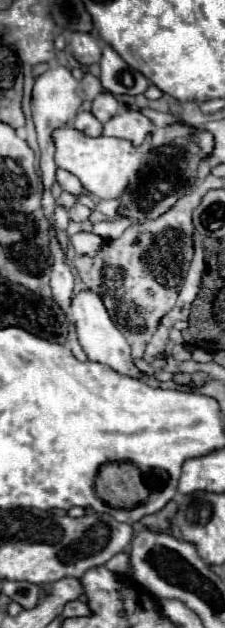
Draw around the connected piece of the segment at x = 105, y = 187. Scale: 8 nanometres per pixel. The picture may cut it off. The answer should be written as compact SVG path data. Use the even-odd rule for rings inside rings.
M71 126L55 130L53 138L55 138L55 148L57 148L55 164L59 168L75 174L87 192L91 192L103 200L119 198L123 194L123 188L127 188L127 184L131 184L131 180L139 178L139 172L143 170L143 166L147 166L149 152L151 152L151 140L153 140L149 134L147 140L141 144L141 148L135 148L129 140L107 138L107 136L89 138Z

